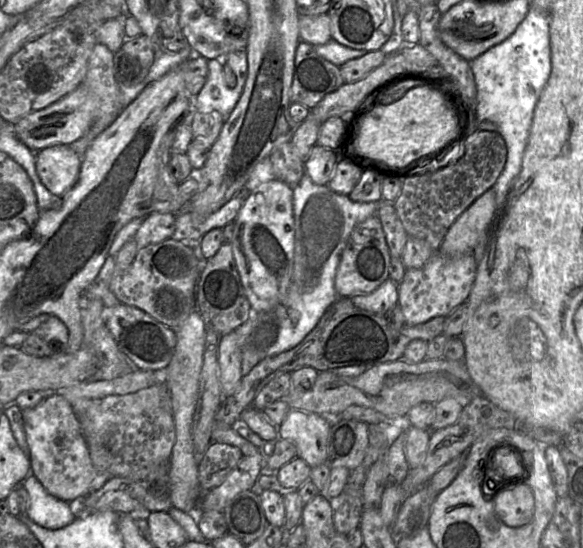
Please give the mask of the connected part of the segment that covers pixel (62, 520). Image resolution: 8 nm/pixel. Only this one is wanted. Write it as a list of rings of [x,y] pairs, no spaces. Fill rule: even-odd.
[[[29,474],[22,486],[28,491],[30,504],[26,516],[36,524],[47,529],[61,529],[78,517],[81,502],[67,502],[51,495],[41,482]]]

